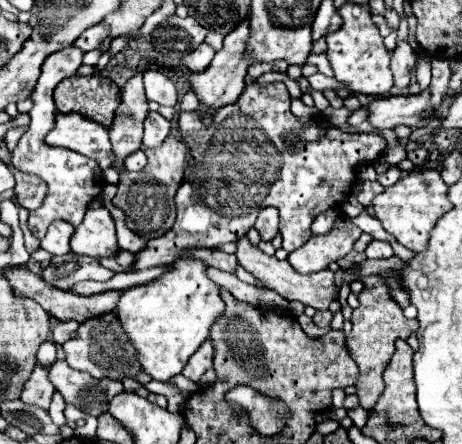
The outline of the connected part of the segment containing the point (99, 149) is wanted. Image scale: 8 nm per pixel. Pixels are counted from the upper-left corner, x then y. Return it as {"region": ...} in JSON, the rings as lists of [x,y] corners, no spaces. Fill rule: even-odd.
{"region":[[[56,113],[54,127],[46,135],[46,145],[82,153],[94,159],[102,171],[114,161],[108,129],[80,113]]]}

